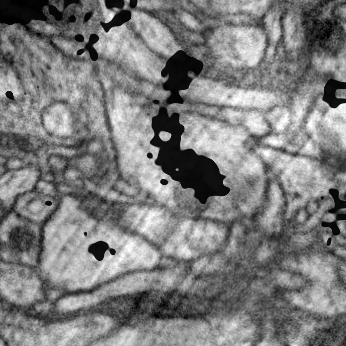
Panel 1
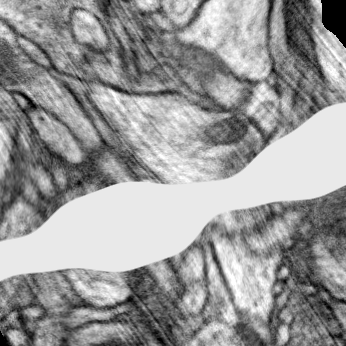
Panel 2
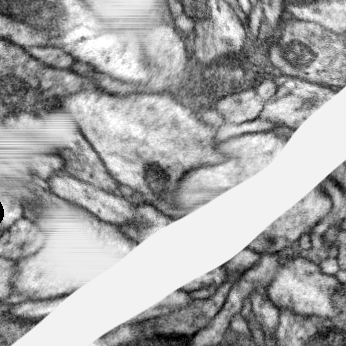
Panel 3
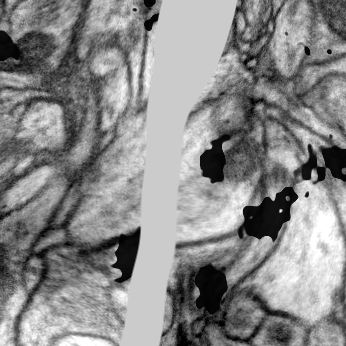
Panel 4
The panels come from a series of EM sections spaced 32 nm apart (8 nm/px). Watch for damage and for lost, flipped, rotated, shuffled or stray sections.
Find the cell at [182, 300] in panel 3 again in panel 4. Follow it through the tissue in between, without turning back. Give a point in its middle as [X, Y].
[304, 265]

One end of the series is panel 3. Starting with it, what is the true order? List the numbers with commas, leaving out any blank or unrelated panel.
3, 4, 2, 1

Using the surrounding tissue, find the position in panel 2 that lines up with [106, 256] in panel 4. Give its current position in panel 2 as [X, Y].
[98, 71]

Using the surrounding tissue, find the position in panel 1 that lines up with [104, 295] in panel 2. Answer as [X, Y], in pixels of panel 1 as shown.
[252, 45]

